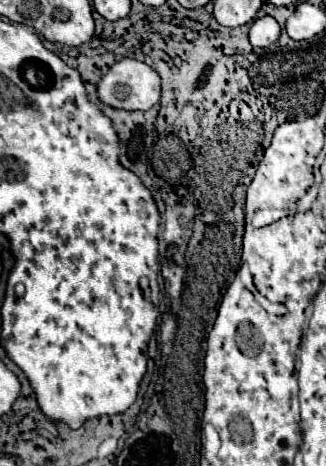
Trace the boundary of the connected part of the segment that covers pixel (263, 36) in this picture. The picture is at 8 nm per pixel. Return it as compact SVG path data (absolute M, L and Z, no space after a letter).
M262 16L250 26L250 44L252 46L270 46L280 38L280 24L272 16Z

